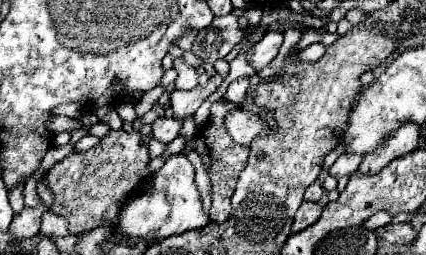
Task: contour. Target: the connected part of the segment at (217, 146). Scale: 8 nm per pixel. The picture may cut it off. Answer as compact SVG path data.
M216 101L210 109L210 117L212 121L208 121L206 125L200 127L200 131L196 133L196 145L194 149L198 151L198 155L202 157L202 163L210 175L210 181L212 181L212 209L210 209L210 217L214 219L228 219L230 217L230 197L234 193L234 187L238 183L238 177L242 173L242 169L248 165L248 155L250 155L250 149L244 147L244 145L238 145L232 141L232 137L226 133L222 121L224 121L224 115L226 115L226 109L234 109L232 103L222 103L222 101Z

